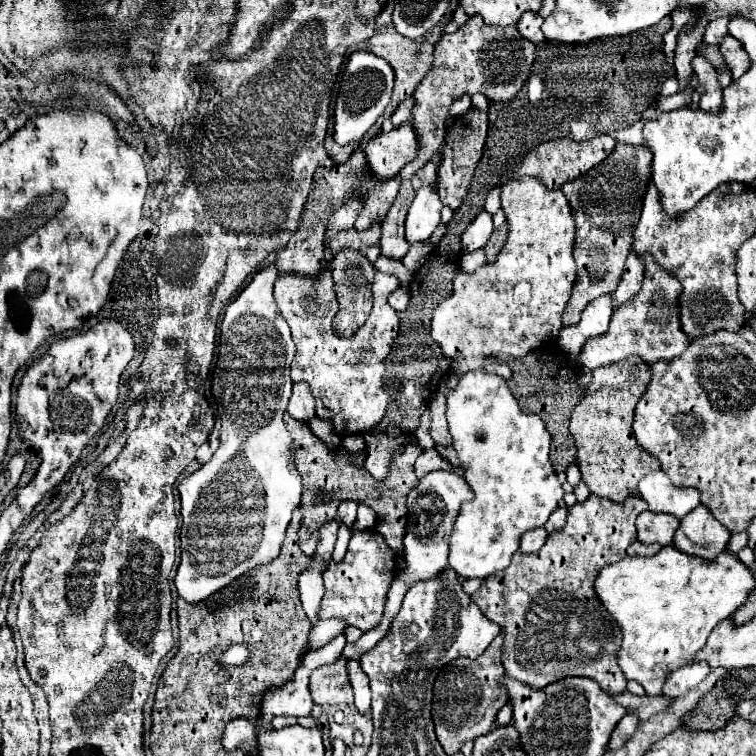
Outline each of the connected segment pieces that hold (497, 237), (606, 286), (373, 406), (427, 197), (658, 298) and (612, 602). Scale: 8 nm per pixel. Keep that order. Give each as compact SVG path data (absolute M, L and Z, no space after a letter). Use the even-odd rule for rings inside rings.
M505 222L499 230L495 230L495 232L491 234L489 244L485 246L485 256L487 256L487 262L495 262L497 254L501 252L501 248L503 248L503 244L505 244L505 238L507 238L507 222Z
M615 144L613 152L601 164L561 186L563 194L569 200L571 214L575 218L577 230L573 256L579 268L569 306L565 308L563 326L575 326L581 318L581 312L591 300L609 294L617 288L617 282L623 274L625 258L633 244L633 230L641 216L643 198L651 182L651 162L653 152L645 144Z
M349 194L345 198L343 206L333 212L329 218L327 230L325 230L325 252L321 258L321 276L309 278L309 276L295 276L295 274L281 274L275 282L275 300L279 304L279 310L283 318L287 320L293 340L297 344L297 354L291 364L291 380L293 382L307 382L311 386L311 392L315 396L315 412L317 418L331 420L333 432L339 436L349 434L361 434L371 430L381 422L385 416L387 405L393 398L399 397L399 386L389 384L387 388L381 388L381 378L385 372L385 358L389 356L393 348L393 340L397 338L399 330L399 318L397 312L387 304L389 294L397 288L397 280L389 278L389 274L381 274L376 271L371 286L373 301L372 310L367 322L351 336L351 338L339 338L333 328L333 318L337 314L339 302L333 288L331 278L331 248L329 242L333 234L339 230L353 228L355 218L359 216L363 208L361 194Z
M429 186L421 188L407 212L405 220L405 238L409 244L423 242L433 234L441 222L441 200Z
M645 258L645 280L643 288L633 298L633 302L627 302L621 310L617 310L611 318L609 330L603 336L589 338L581 350L581 362L587 370L595 370L607 364L613 364L629 354L641 356L643 360L655 364L655 362L669 362L683 354L691 340L681 330L679 324L679 310L677 310L677 294L681 294L681 284L671 274L665 274L659 266L653 266L649 258Z
M675 546L661 548L659 554L649 558L625 556L621 562L603 566L595 578L597 598L617 620L623 634L623 642L617 652L619 668L627 680L639 682L647 696L661 696L661 688L667 676L687 664L705 646L709 632L721 620L729 618L747 600L753 588L755 580L751 570L743 566L733 554L725 552L719 554L719 558L705 562L703 558L689 558L687 554L679 554Z

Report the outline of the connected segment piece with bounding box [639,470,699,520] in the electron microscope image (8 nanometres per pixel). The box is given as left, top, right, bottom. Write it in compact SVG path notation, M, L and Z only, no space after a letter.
M663 470L647 474L639 482L639 494L647 502L647 510L657 514L673 514L675 518L687 516L695 506L699 506L697 490L685 490L671 486Z

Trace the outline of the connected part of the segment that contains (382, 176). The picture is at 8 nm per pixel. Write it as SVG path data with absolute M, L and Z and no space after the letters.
M409 122L393 128L389 134L379 134L365 144L367 170L375 180L389 180L399 174L399 170L413 160L417 154L417 138Z

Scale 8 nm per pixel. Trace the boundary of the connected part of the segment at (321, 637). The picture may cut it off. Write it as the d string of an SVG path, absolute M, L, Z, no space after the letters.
M333 618L333 620L321 620L311 632L309 632L309 640L307 640L307 646L305 646L305 652L311 652L311 650L319 650L321 646L325 646L327 642L331 642L335 636L343 634L345 628L349 624L341 618Z

